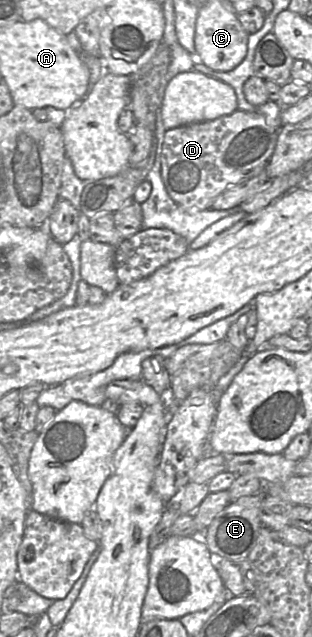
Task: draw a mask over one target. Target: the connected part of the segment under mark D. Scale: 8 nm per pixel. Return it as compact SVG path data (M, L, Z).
M238 109L214 120L166 130L161 177L168 195L183 208L211 209L215 198L227 188L265 170L278 134L261 114Z

